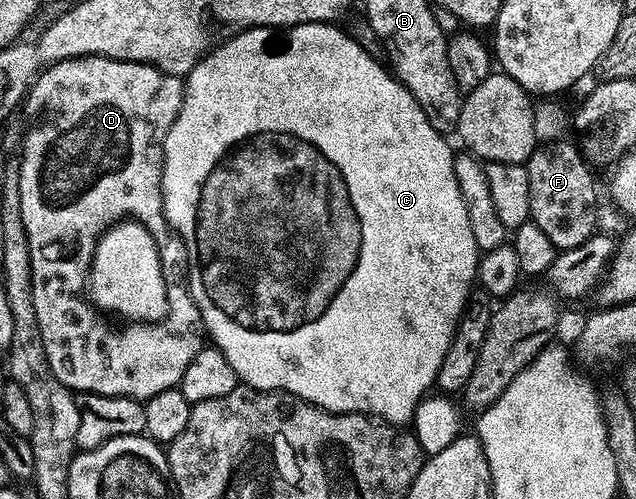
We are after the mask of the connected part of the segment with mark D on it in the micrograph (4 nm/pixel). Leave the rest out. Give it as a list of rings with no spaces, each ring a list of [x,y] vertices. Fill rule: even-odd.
[[[73,56],[65,60],[59,60],[56,64],[44,67],[35,77],[35,83],[31,85],[25,97],[25,109],[32,116],[31,125],[21,140],[23,148],[23,160],[19,165],[19,189],[21,190],[21,218],[25,222],[25,234],[29,238],[29,258],[31,259],[31,273],[33,274],[33,306],[37,310],[37,326],[41,326],[41,342],[45,346],[45,358],[53,370],[53,374],[72,392],[92,392],[102,396],[128,396],[130,400],[146,402],[161,390],[178,388],[181,382],[181,374],[185,374],[185,366],[197,358],[197,354],[205,347],[205,329],[203,319],[195,305],[195,299],[191,297],[188,285],[182,284],[180,288],[171,288],[171,320],[167,324],[159,324],[159,328],[127,328],[123,336],[119,332],[107,332],[91,311],[96,305],[84,299],[84,291],[88,287],[90,273],[88,267],[91,264],[95,247],[104,239],[103,232],[110,230],[114,224],[122,220],[136,220],[138,227],[144,228],[160,242],[163,242],[163,264],[167,264],[167,280],[185,280],[185,264],[182,259],[177,260],[174,244],[170,241],[173,233],[163,213],[163,143],[177,118],[177,114],[183,105],[184,81],[180,77],[162,72],[152,64],[138,64],[128,60],[111,60],[107,56]]]

